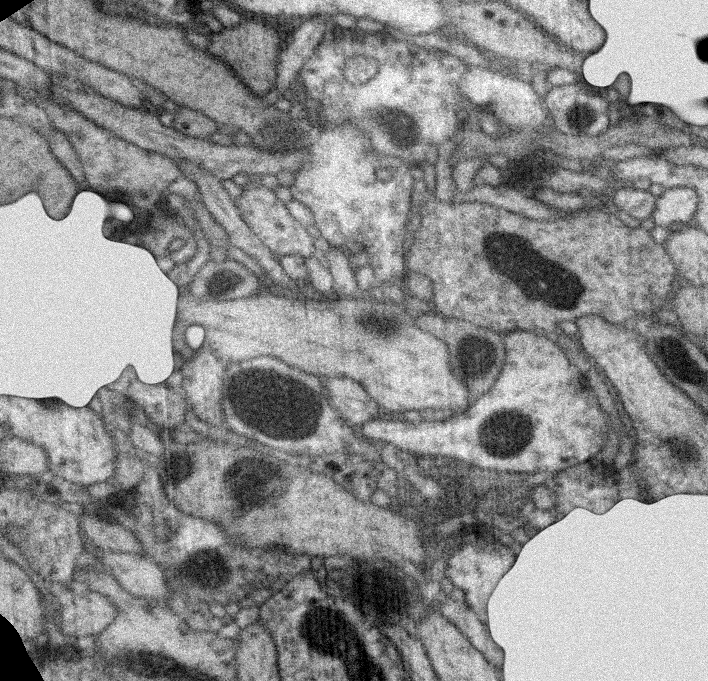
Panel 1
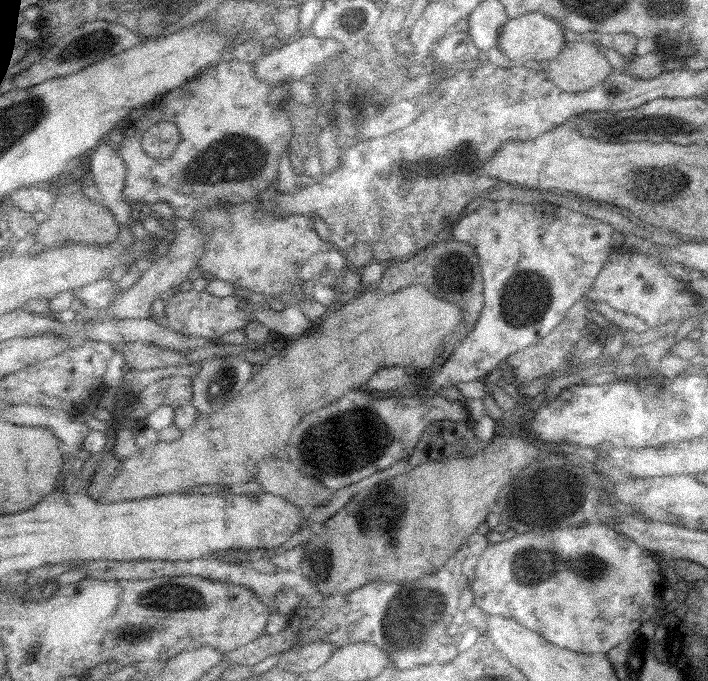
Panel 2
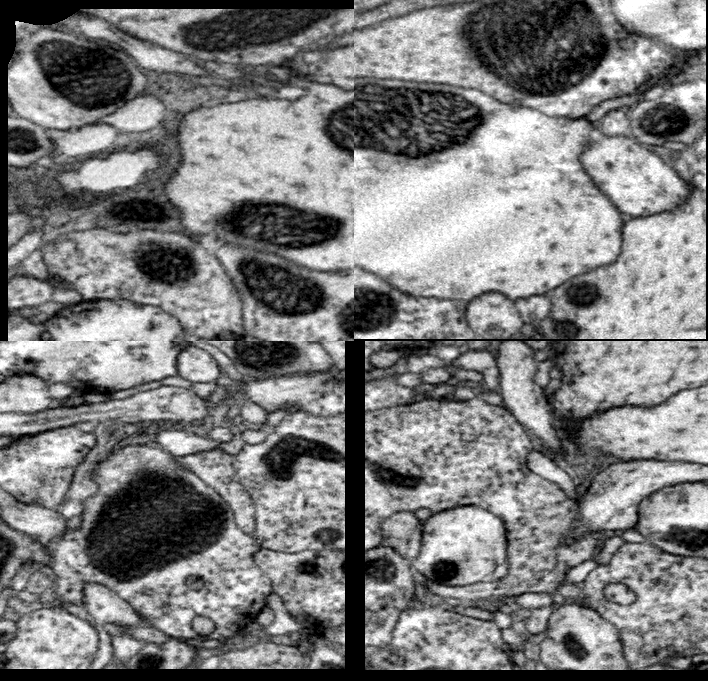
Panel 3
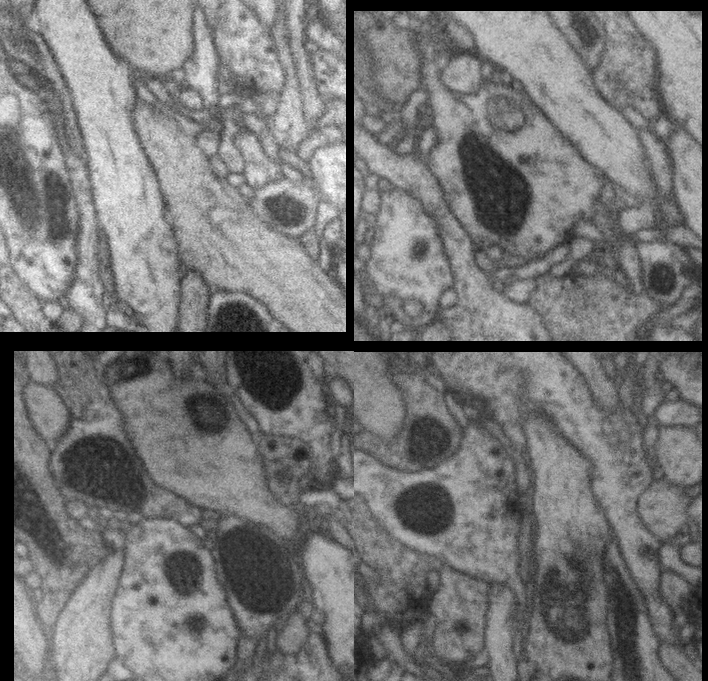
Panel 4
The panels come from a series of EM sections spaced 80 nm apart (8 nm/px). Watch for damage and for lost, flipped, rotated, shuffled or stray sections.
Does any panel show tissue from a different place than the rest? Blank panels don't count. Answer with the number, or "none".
3

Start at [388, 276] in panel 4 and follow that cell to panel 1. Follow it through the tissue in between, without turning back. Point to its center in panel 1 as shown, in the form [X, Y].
[356, 212]

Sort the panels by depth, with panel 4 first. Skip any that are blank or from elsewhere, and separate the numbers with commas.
4, 2, 1

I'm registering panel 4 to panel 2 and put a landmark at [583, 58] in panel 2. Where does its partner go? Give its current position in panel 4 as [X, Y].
[671, 517]

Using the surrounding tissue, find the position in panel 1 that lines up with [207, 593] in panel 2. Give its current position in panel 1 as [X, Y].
[72, 417]

